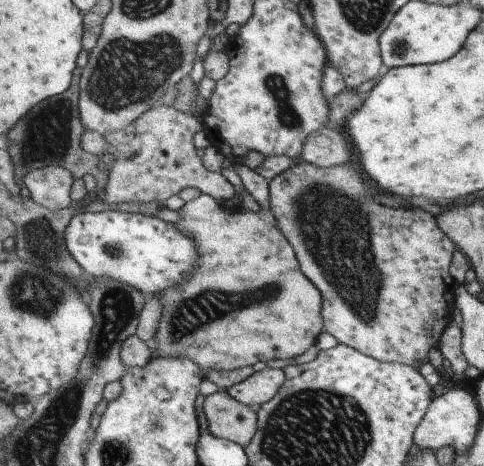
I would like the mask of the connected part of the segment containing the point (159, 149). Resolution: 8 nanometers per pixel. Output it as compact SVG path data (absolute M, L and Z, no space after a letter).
M158 104L150 112L135 121L130 129L135 134L131 142L119 143L115 153L102 155L108 165L109 177L101 200L111 205L117 203L149 203L167 201L183 189L199 189L215 200L227 201L234 197L233 185L221 173L213 173L205 167L194 146L194 138L205 129L203 120L183 113L175 107Z

